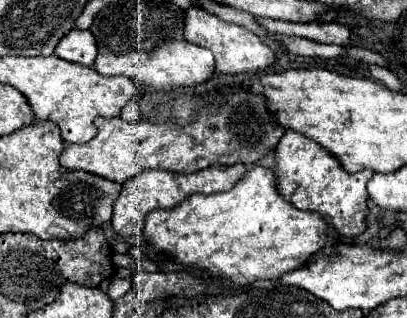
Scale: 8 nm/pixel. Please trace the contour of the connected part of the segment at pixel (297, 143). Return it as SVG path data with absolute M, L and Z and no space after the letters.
M286 132L280 144L276 146L274 154L276 154L274 174L278 192L294 208L318 212L342 236L358 236L366 230L366 216L368 216L366 182L372 176L370 170L348 174L346 170L342 170L336 158L332 158L322 146L318 146L314 140L306 136L300 136L298 132Z

